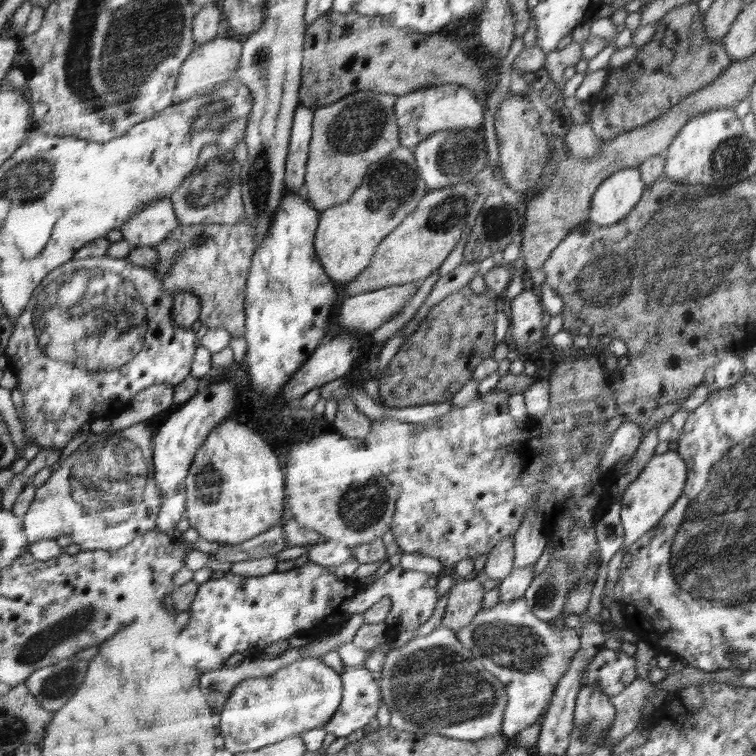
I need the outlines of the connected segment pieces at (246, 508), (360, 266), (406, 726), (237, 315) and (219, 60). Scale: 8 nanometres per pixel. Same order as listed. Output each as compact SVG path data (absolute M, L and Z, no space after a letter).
M234 414L224 418L216 425L206 440L200 445L184 479L186 506L183 512L190 527L198 531L199 536L209 541L222 544L238 544L267 532L268 529L282 522L284 512L285 476L280 462L271 444L262 439L254 427L241 423L241 418Z
M400 146L386 158L371 164L362 184L354 190L348 202L319 213L314 251L325 273L339 285L362 274L368 268L380 242L392 230L396 230L408 214L414 212L428 190L420 176L411 147Z
M442 626L436 627L426 636L416 635L416 637L408 641L404 646L393 648L386 654L386 658L384 658L384 666L382 666L382 672L380 672L379 691L382 694L382 699L384 699L384 704L388 706L388 711L390 711L389 724L392 725L394 729L412 732L422 730L426 733L442 735L448 738L457 739L458 741L475 741L500 734L502 718L504 718L504 710L508 704L508 695L506 694L504 684L501 684L500 679L490 674L482 666L481 660L475 659L473 653L460 644L460 640L456 638L455 631Z
M246 220L236 224L204 224L204 222L192 225L181 224L174 228L174 232L168 234L164 242L154 246L154 250L158 251L158 260L149 268L162 281L162 288L172 293L172 296L178 291L190 291L200 297L199 319L202 324L206 324L209 329L218 327L226 330L231 339L242 339L246 320L246 280L254 249L254 229Z
M214 38L206 44L196 46L188 58L182 63L178 74L178 82L174 88L172 103L188 100L188 97L197 96L200 93L212 92L216 85L234 77L237 74L239 64L240 50L242 44L236 42L236 38Z

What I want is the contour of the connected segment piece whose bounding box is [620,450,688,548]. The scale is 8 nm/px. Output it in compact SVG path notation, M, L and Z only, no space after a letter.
M666 451L654 454L642 473L626 488L623 493L620 510L620 522L624 529L621 548L628 548L638 538L652 530L660 519L672 508L686 486L688 468L678 451Z

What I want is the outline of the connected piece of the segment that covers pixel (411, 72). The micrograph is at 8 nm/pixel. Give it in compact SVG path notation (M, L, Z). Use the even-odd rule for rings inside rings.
M328 10L305 30L299 104L315 111L347 97L351 92L375 90L384 94L403 95L416 89L444 84L464 86L484 102L498 86L498 82L499 75L488 74L487 66L482 61L472 59L448 36L408 32L407 29L396 28L390 20L382 16L340 14Z

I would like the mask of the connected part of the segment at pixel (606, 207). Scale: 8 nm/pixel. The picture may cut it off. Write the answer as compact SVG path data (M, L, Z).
M638 167L616 171L596 189L588 223L610 226L620 222L632 212L646 188Z

